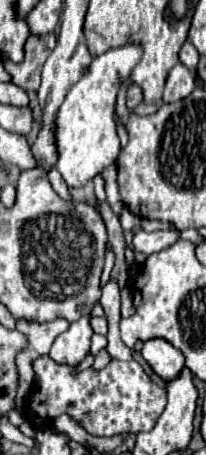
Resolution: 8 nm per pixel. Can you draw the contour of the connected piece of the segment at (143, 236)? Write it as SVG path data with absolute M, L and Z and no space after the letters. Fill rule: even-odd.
M164 229L164 231L136 231L132 247L134 251L142 251L146 255L152 255L156 251L162 251L166 247L172 247L180 239L180 233L176 229Z

